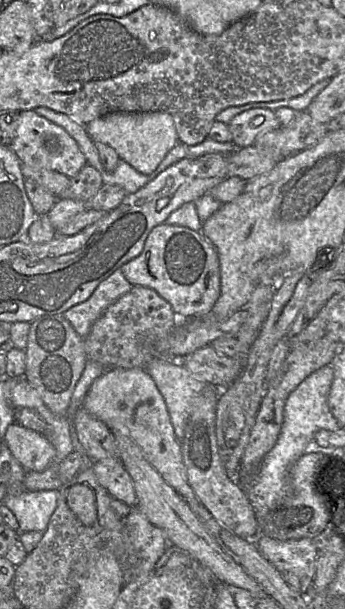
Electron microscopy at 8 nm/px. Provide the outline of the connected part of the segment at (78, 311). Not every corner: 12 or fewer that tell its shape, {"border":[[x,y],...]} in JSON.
{"border":[[118,269],[62,315],[85,338],[132,287]]}

